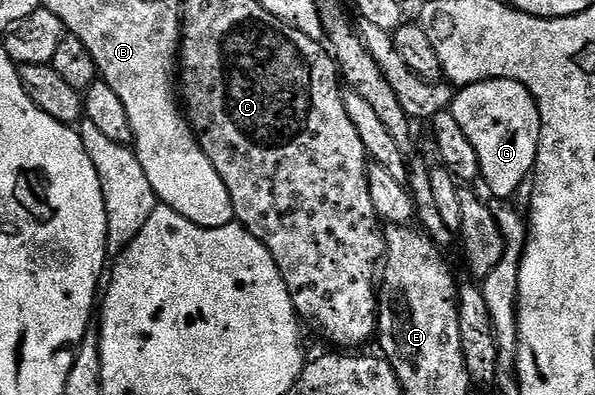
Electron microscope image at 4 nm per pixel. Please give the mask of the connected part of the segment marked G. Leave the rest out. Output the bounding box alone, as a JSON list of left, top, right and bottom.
[449,80,542,200]

